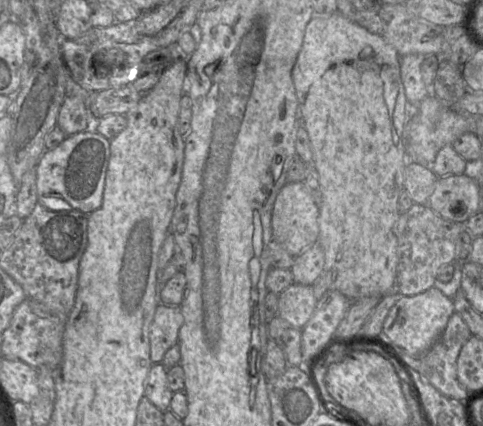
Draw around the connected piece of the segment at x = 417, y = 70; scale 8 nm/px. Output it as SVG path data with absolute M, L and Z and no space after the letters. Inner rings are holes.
M407 54L400 59L400 74L410 109L430 95L421 75L423 54Z

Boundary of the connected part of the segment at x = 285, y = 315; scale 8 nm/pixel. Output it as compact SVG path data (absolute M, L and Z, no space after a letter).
M293 283L278 295L277 315L294 327L303 328L312 317L318 303L313 287Z

